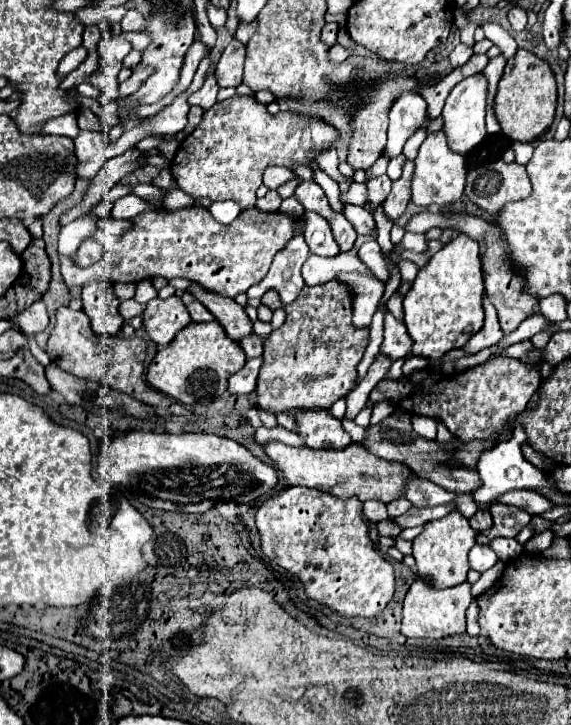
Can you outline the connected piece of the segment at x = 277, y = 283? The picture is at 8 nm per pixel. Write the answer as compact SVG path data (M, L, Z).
M299 233L295 235L295 239L291 239L291 243L287 243L287 247L283 247L283 251L275 255L269 273L265 275L261 283L253 285L247 291L247 297L261 299L263 293L273 289L279 293L285 305L293 303L305 285L301 277L301 265L305 263L307 257L309 257L309 247L303 241L303 233Z

